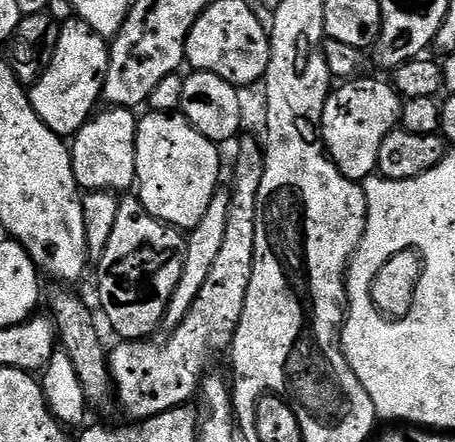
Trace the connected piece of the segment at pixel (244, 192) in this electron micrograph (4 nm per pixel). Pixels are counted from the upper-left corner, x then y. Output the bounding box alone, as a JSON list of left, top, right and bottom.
[109,138,265,420]

